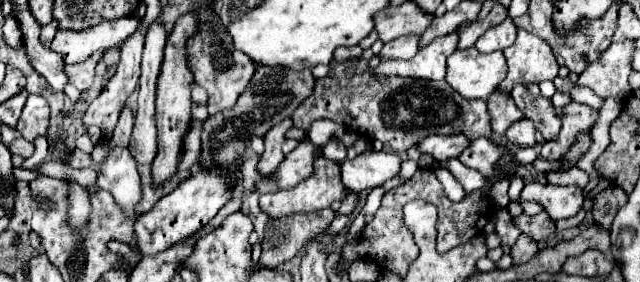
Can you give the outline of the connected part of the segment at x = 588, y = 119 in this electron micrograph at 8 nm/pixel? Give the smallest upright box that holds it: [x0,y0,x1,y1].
[541,100,597,160]

